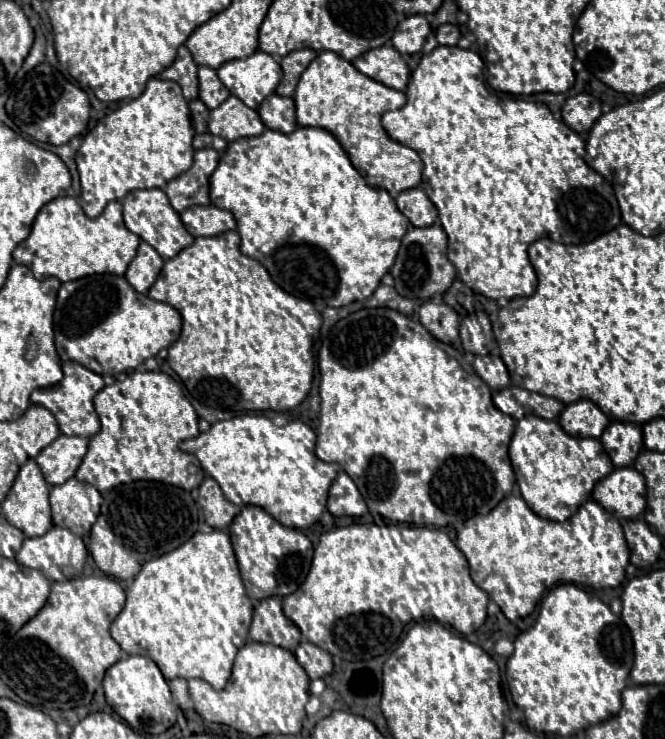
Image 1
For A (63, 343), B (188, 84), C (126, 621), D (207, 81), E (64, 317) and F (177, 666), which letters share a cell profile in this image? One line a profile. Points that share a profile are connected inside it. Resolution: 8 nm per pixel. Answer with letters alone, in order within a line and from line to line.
A E
B
C F
D

